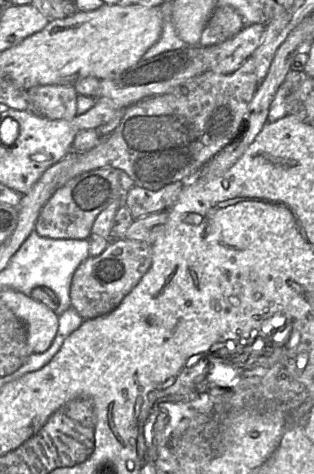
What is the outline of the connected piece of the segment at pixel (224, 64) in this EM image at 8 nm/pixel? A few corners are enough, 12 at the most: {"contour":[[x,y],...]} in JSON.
{"contour":[[265,23],[246,25],[214,48],[208,71],[236,71],[260,45]]}

